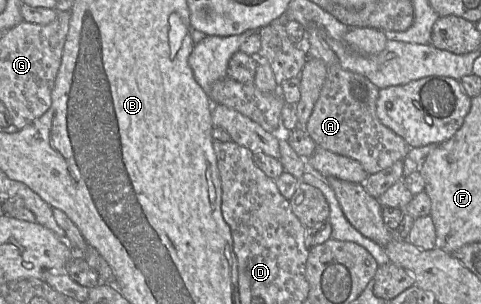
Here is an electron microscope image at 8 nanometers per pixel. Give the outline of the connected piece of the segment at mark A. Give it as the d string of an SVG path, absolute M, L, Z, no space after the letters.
M305 29L302 42L295 45L307 55L321 59L327 68L327 76L305 127L317 147L358 161L368 175L403 160L411 147L401 136L383 125L376 115L380 89L363 75L343 69L337 55L325 42L321 30Z

